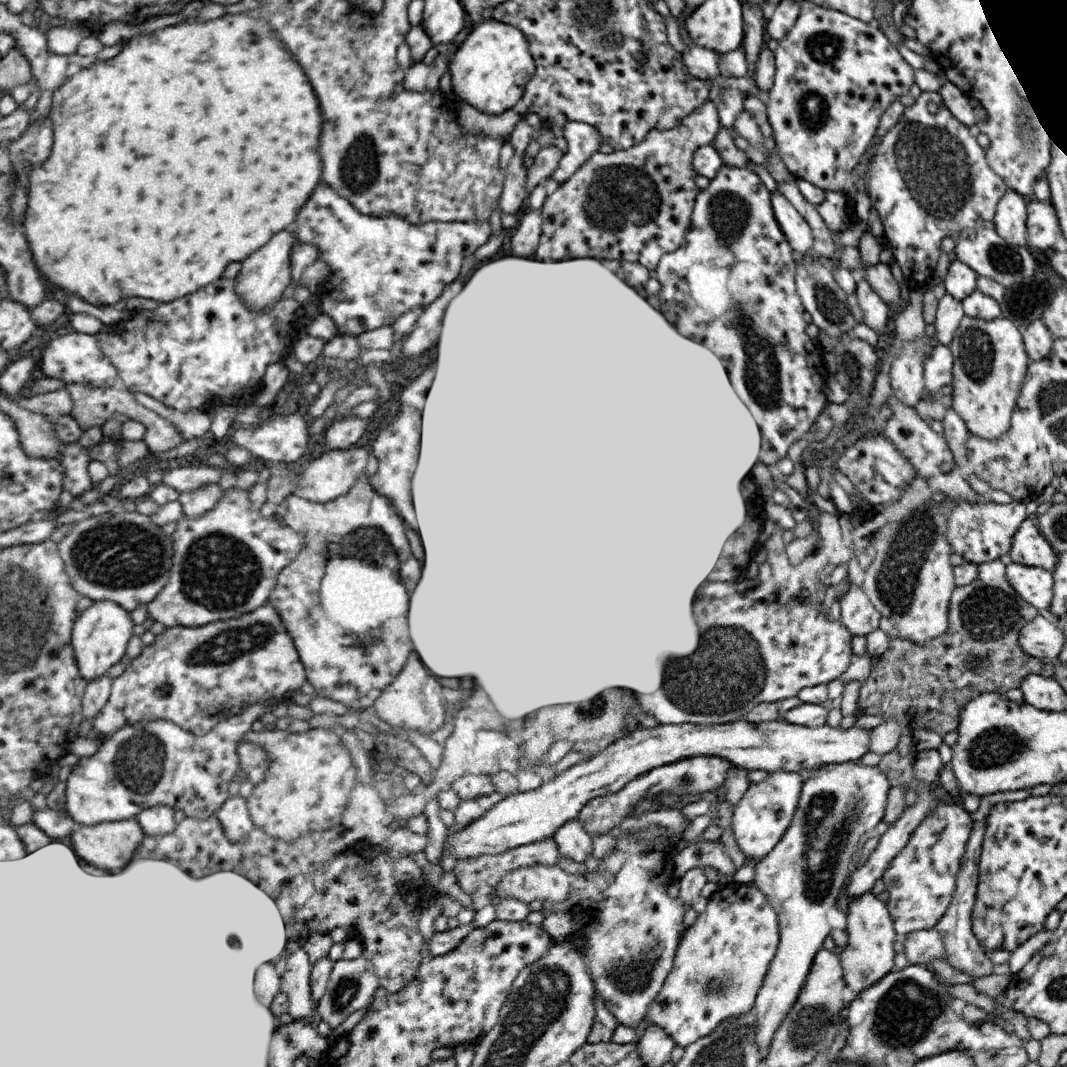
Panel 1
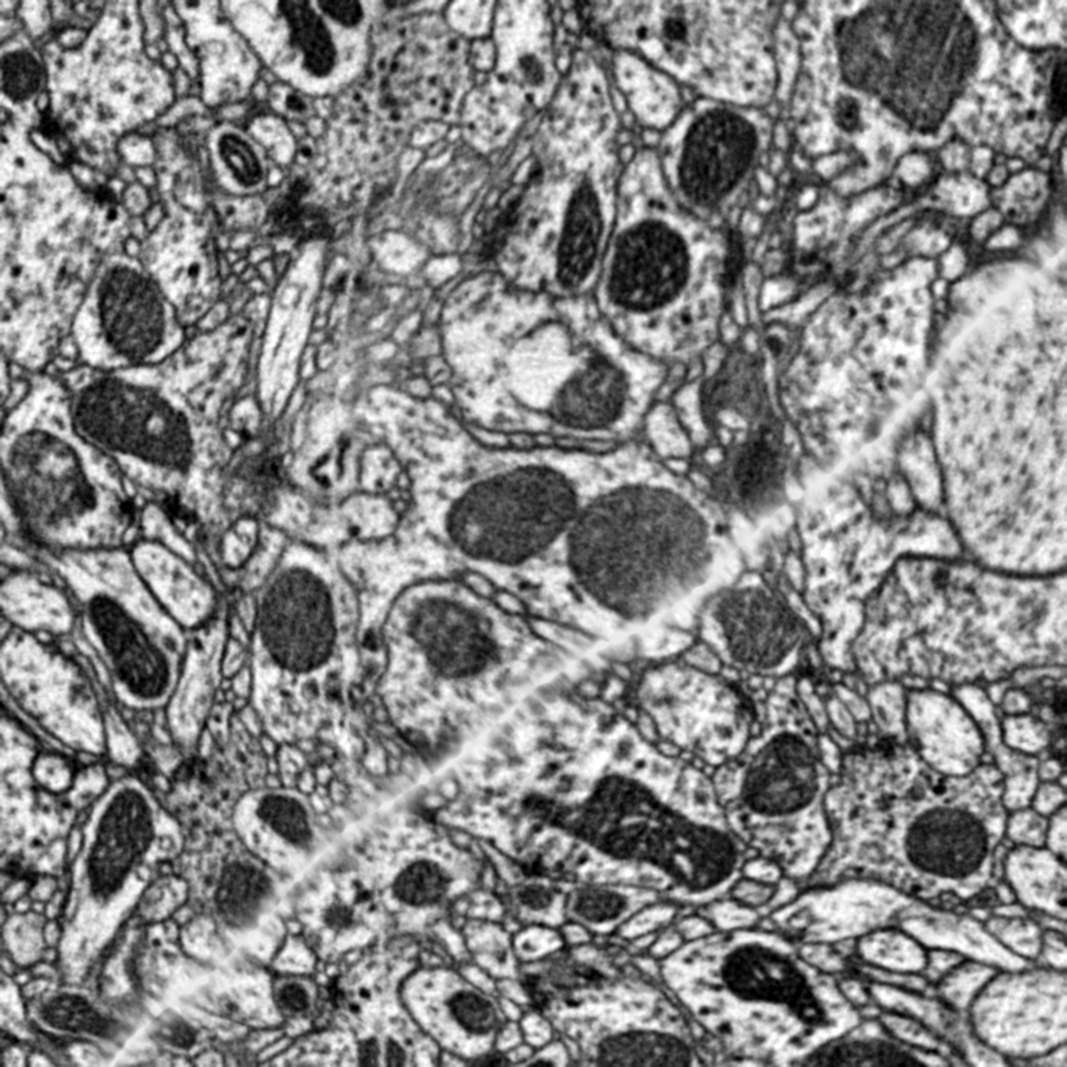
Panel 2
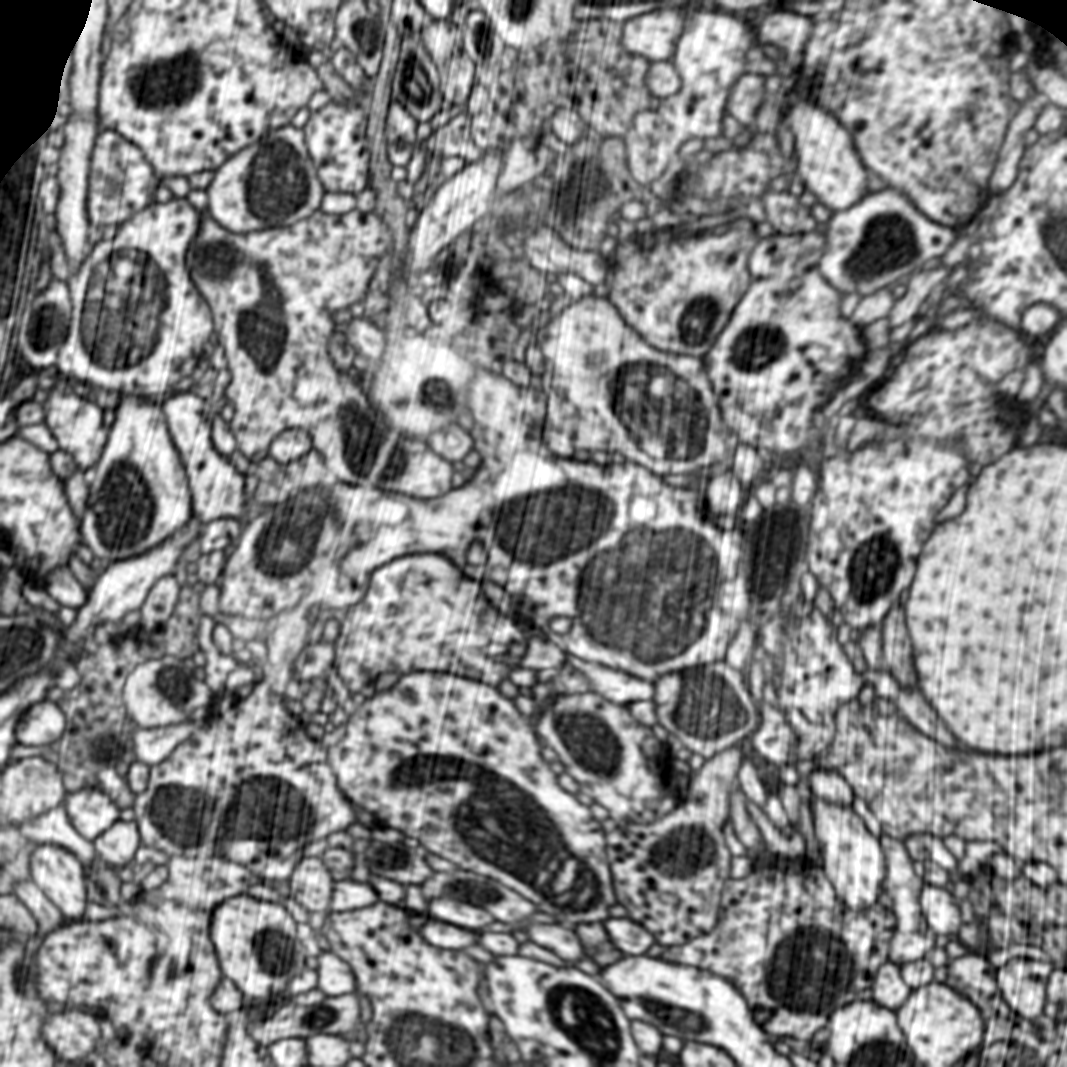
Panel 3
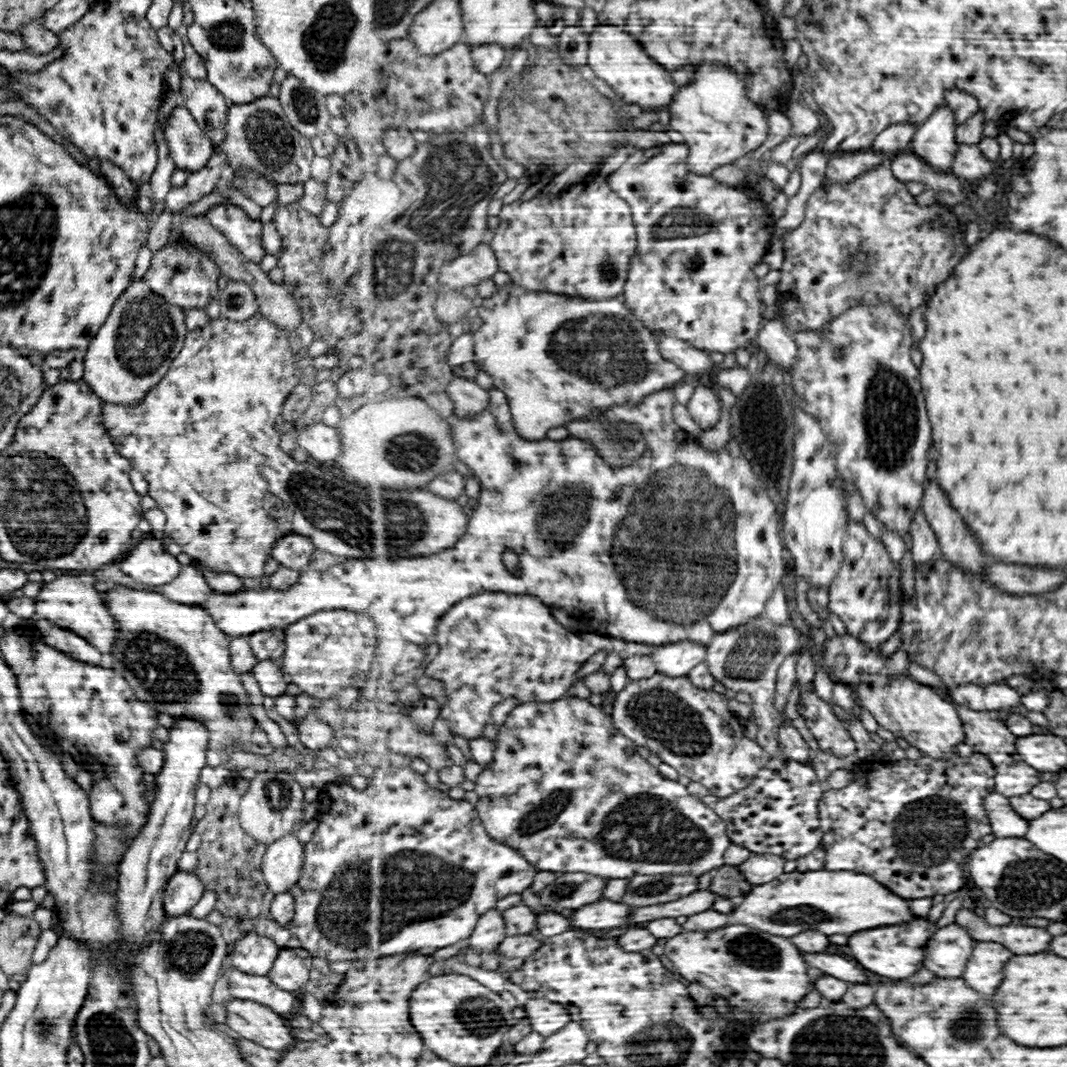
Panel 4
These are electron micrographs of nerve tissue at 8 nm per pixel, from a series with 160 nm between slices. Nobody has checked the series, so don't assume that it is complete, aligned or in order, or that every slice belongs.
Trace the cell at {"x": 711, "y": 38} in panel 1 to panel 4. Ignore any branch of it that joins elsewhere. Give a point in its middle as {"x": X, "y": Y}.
{"x": 895, "y": 953}

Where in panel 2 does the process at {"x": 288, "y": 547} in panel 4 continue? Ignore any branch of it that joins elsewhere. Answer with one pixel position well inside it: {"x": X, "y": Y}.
{"x": 239, "y": 540}

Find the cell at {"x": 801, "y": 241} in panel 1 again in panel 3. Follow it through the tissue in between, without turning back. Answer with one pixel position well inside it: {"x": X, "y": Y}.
{"x": 470, "y": 918}

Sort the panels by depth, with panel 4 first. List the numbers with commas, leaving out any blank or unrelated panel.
4, 3, 2, 1

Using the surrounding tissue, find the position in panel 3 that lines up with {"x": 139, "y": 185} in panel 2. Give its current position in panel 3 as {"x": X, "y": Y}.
{"x": 325, "y": 47}

